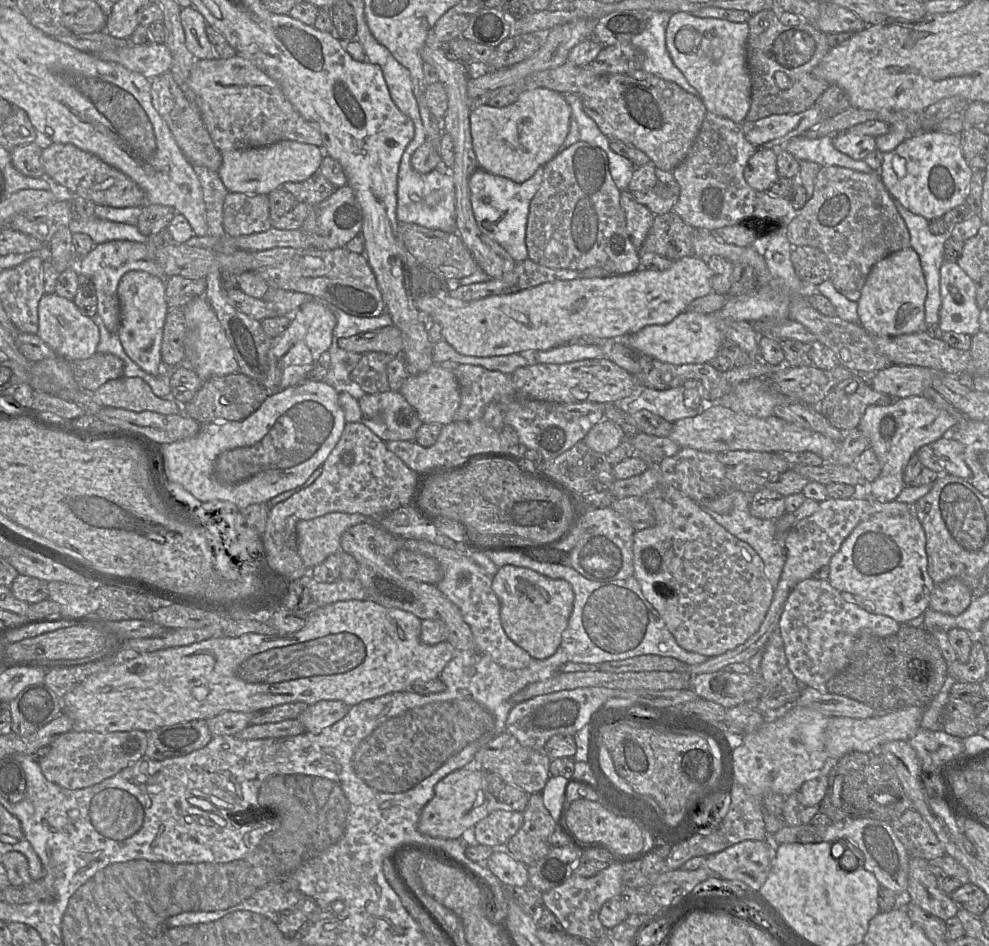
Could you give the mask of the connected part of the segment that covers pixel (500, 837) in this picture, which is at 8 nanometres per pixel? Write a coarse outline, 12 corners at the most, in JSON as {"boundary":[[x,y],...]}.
{"boundary":[[499,808],[473,830],[478,844],[501,848],[520,829],[521,812]]}

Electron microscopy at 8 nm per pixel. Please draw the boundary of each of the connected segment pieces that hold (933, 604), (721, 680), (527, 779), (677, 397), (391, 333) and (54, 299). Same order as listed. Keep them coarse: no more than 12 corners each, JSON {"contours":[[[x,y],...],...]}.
{"contours":[[[958,578],[935,585],[929,608],[958,616],[973,593]],[[756,674],[690,675],[689,689],[725,709],[744,703]],[[506,731],[481,747],[472,764],[529,795],[549,778],[544,751]],[[683,386],[645,387],[627,406],[647,410],[672,424],[700,414],[684,405]],[[392,324],[340,339],[339,346],[362,354],[403,353],[401,331]],[[44,294],[37,335],[61,358],[97,353],[99,328],[73,300]]]}

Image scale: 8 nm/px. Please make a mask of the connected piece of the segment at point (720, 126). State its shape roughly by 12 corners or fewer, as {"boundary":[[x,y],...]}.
{"boundary":[[706,112],[671,171],[671,211],[715,232],[754,212],[743,173],[757,150],[741,124]]}

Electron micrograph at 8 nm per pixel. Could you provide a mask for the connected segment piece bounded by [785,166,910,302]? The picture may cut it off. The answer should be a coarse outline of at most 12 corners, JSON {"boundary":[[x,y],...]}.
{"boundary":[[821,167],[785,225],[821,250],[855,302],[871,268],[910,247],[875,171]]}

